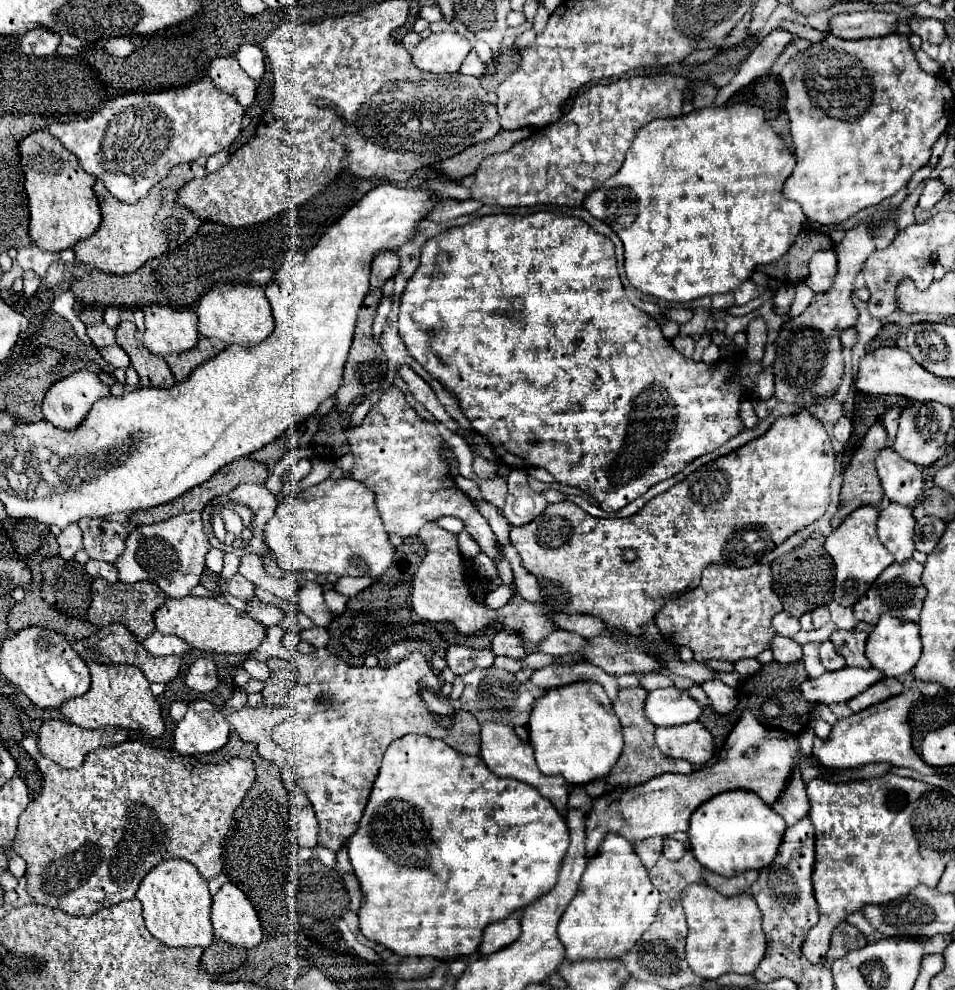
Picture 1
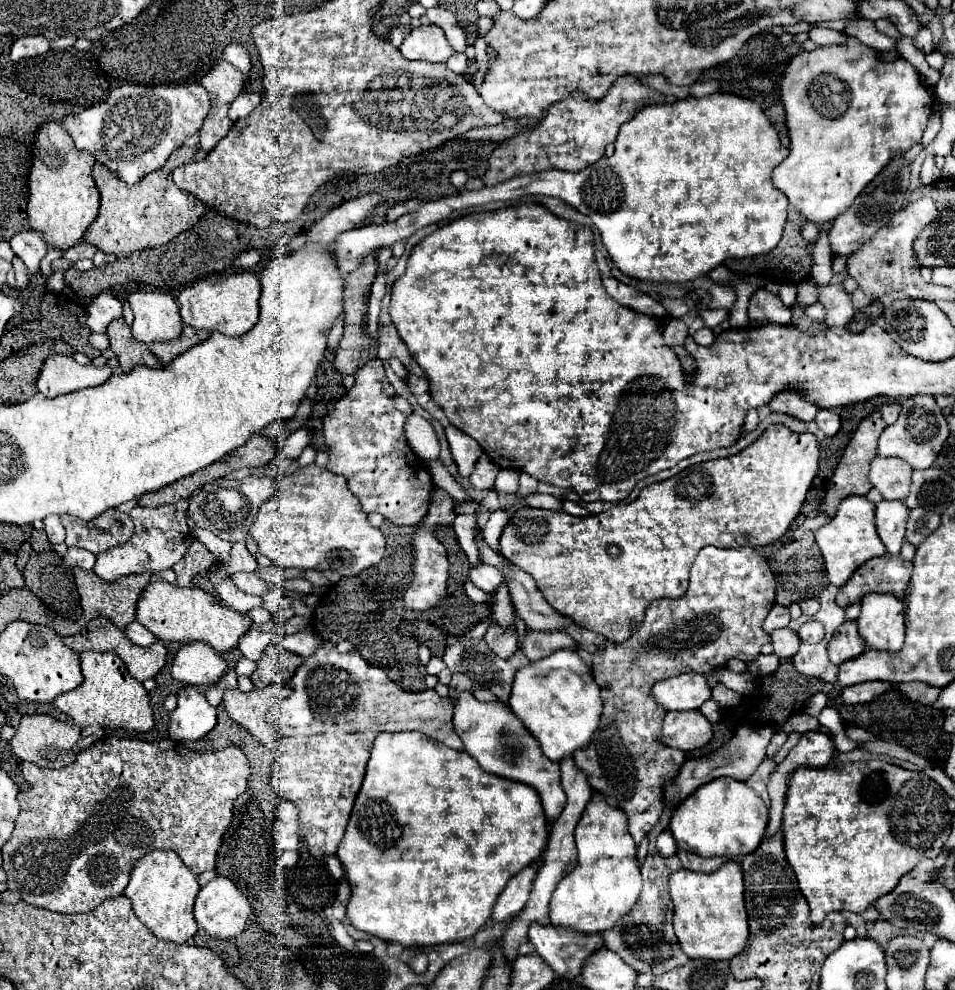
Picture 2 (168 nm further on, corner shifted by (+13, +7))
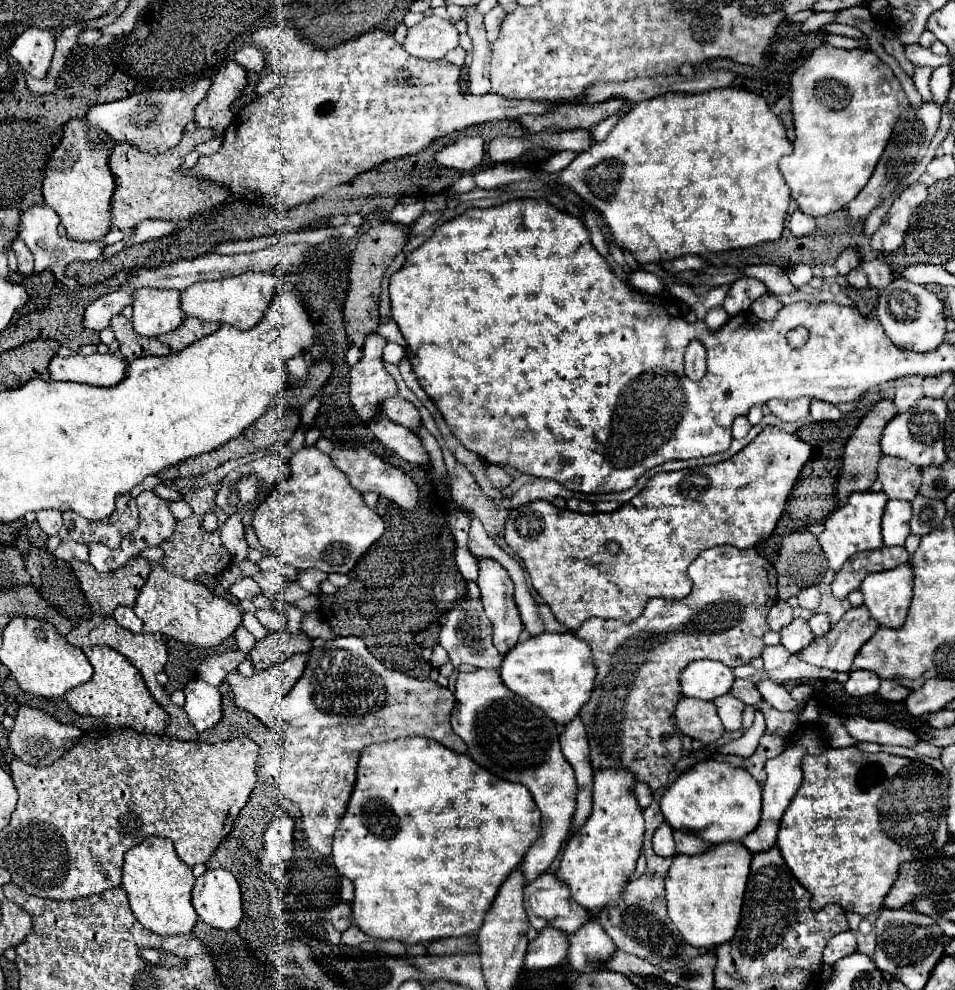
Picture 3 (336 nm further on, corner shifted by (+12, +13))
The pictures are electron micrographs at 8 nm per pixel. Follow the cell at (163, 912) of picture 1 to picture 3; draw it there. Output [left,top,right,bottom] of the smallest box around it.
[122,837,196,935]

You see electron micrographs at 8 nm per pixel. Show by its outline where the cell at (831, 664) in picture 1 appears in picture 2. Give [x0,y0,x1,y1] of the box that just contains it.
[799,621,823,643]

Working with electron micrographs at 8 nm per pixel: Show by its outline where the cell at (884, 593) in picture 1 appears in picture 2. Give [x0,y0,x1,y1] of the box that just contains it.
[837,555,913,609]

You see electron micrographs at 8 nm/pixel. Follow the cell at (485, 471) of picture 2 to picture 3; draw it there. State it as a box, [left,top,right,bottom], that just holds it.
[486,465,512,489]

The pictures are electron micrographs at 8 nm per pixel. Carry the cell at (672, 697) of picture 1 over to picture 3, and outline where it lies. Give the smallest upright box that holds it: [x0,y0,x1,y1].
[680,661,734,701]

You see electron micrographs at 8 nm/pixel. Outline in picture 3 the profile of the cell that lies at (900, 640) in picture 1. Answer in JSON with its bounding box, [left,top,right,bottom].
[862,561,912,629]

